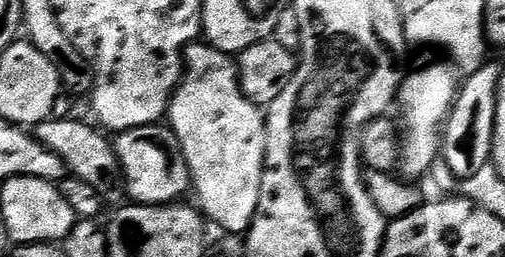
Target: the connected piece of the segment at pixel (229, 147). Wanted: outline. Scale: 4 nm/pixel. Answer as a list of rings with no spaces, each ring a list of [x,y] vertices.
[[[206,42],[188,44],[185,49],[185,71],[179,86],[171,98],[169,127],[175,133],[180,150],[191,175],[193,196],[199,199],[198,207],[213,225],[224,228],[227,234],[243,234],[251,227],[257,210],[257,198],[261,194],[261,174],[267,145],[267,121],[260,105],[255,104],[243,92],[239,84],[236,61],[228,53],[211,47]]]

